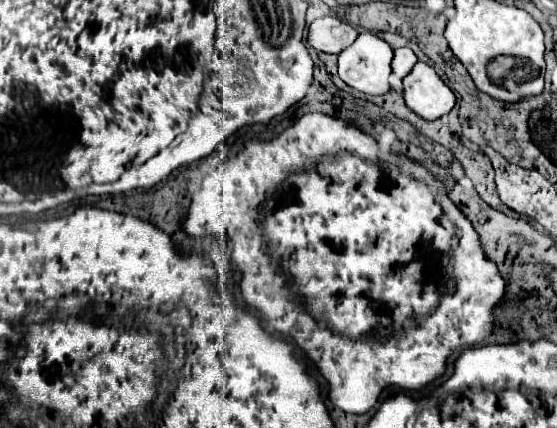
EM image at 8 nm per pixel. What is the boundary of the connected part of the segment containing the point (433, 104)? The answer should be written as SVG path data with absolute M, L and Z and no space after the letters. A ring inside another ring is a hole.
M419 61L403 79L403 87L407 107L427 121L435 121L455 107L455 93L427 63Z

